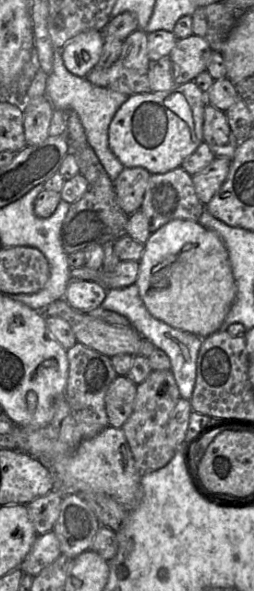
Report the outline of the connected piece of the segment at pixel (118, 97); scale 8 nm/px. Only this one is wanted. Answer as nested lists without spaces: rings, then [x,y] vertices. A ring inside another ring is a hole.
[[[53,48],[53,69],[46,82],[45,96],[50,100],[54,109],[73,111],[78,115],[84,127],[88,144],[96,153],[111,180],[116,180],[125,167],[109,147],[108,132],[116,112],[129,96],[95,86],[86,77],[78,77],[70,73],[64,65],[61,49],[58,48]]]

